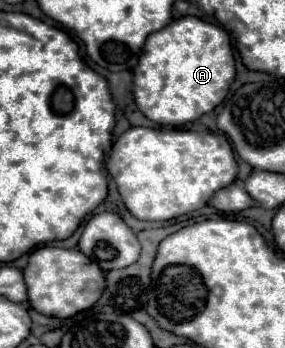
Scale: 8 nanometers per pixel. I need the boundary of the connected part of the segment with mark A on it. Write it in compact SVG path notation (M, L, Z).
M184 16L170 22L166 28L148 36L138 66L134 68L134 98L140 112L162 126L182 126L198 120L202 114L214 110L228 94L228 88L236 76L230 36L224 28L208 24L196 16Z

